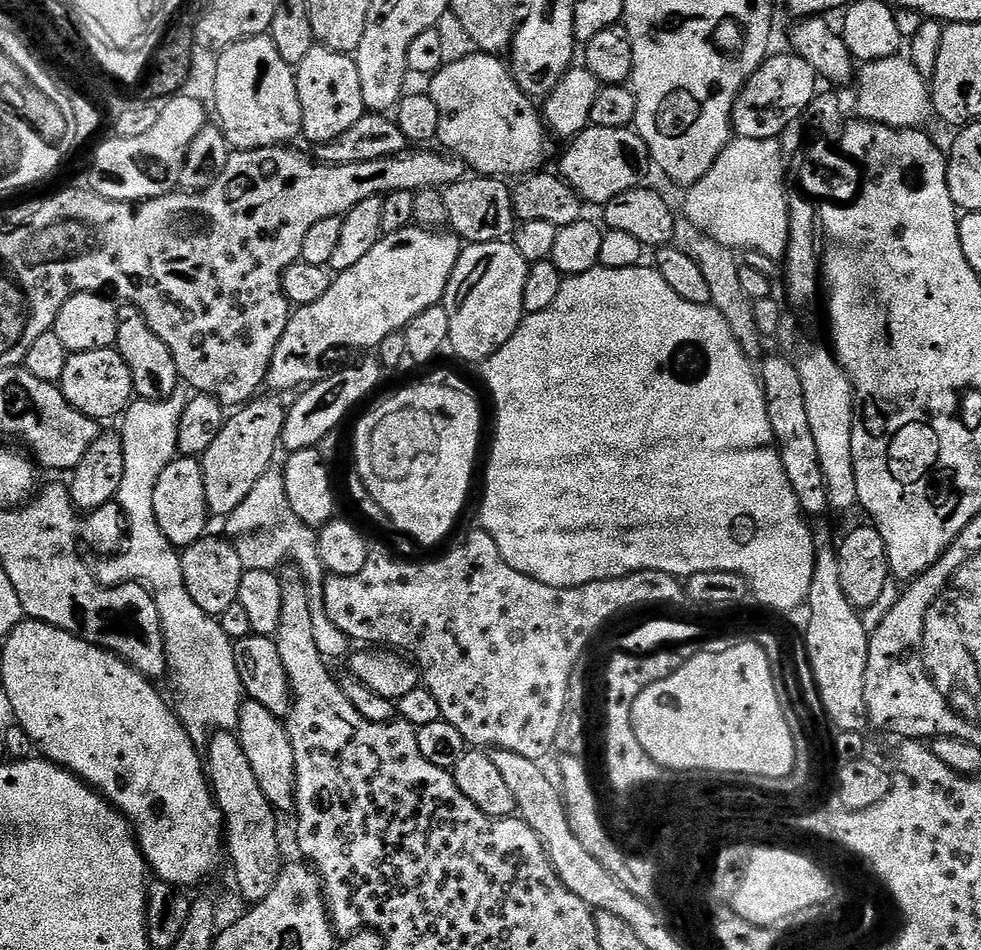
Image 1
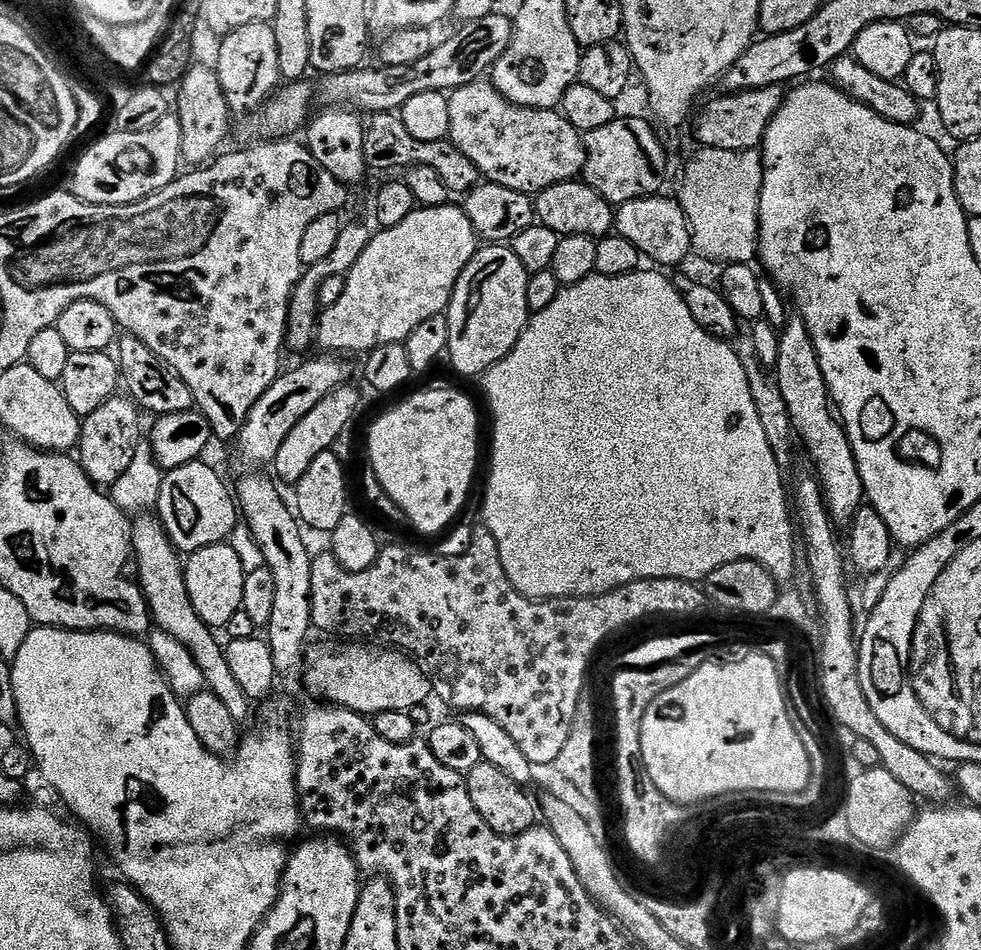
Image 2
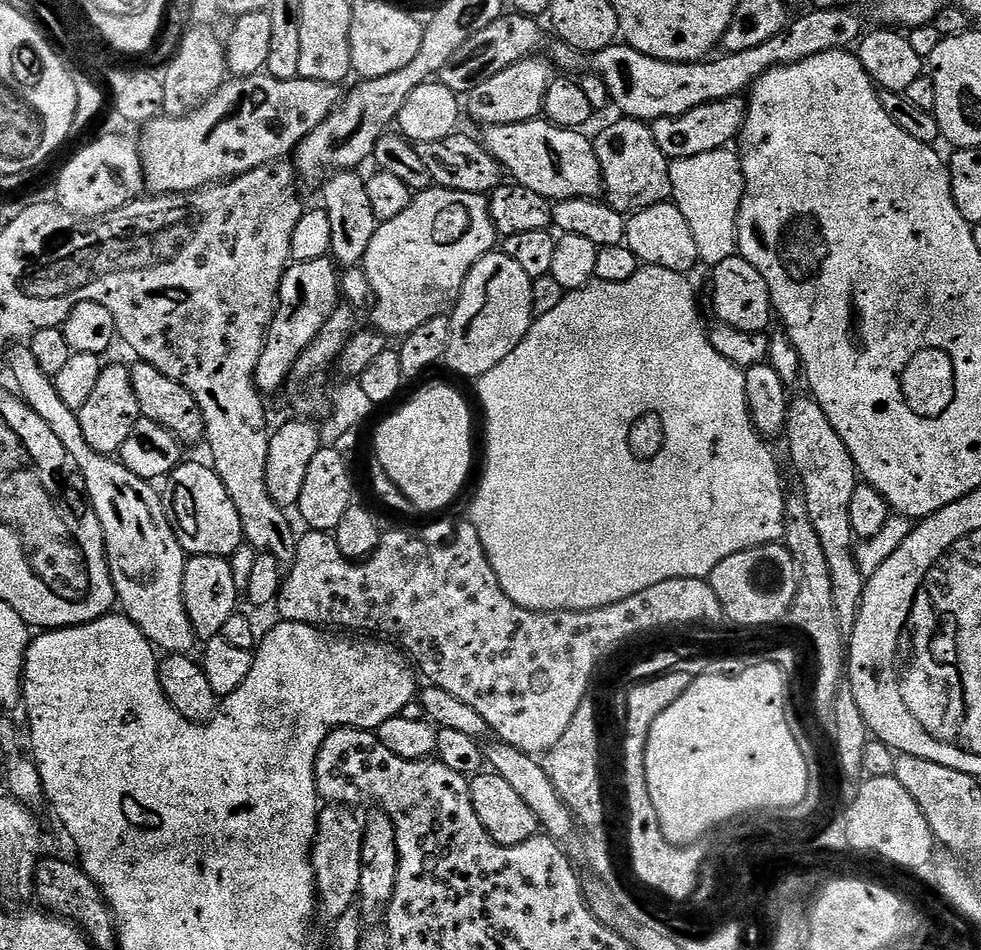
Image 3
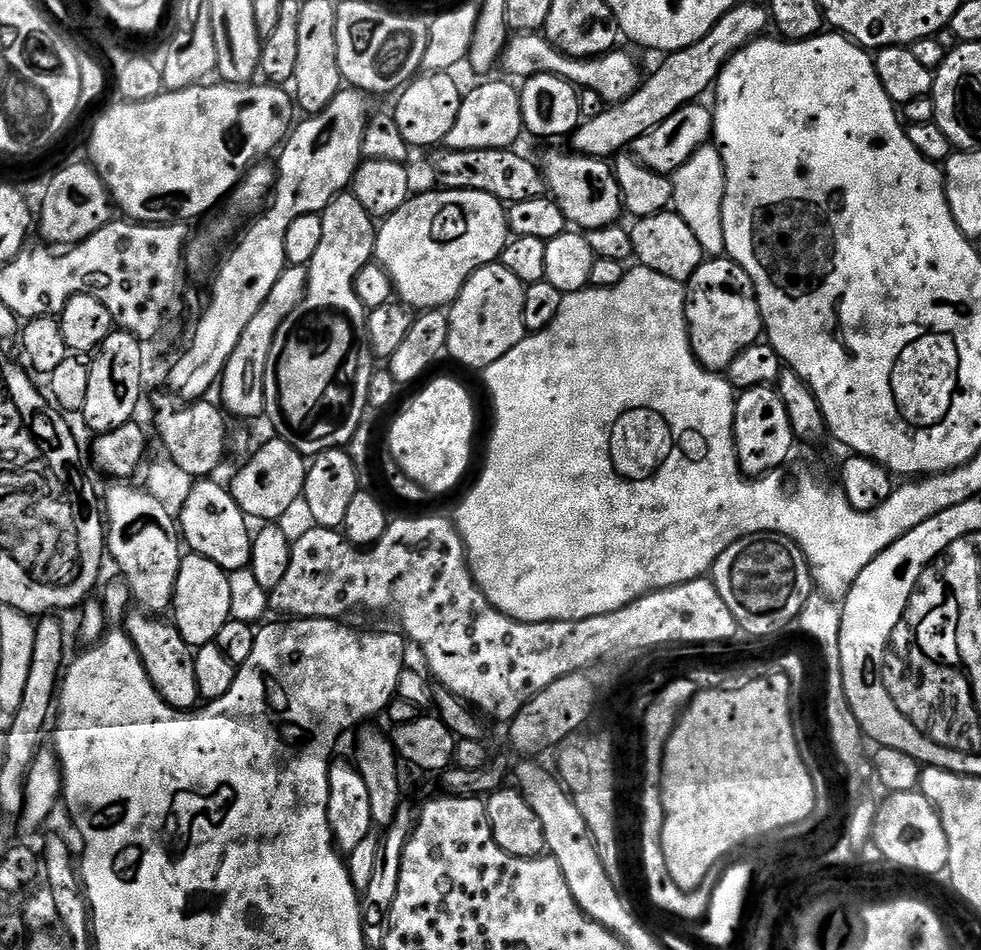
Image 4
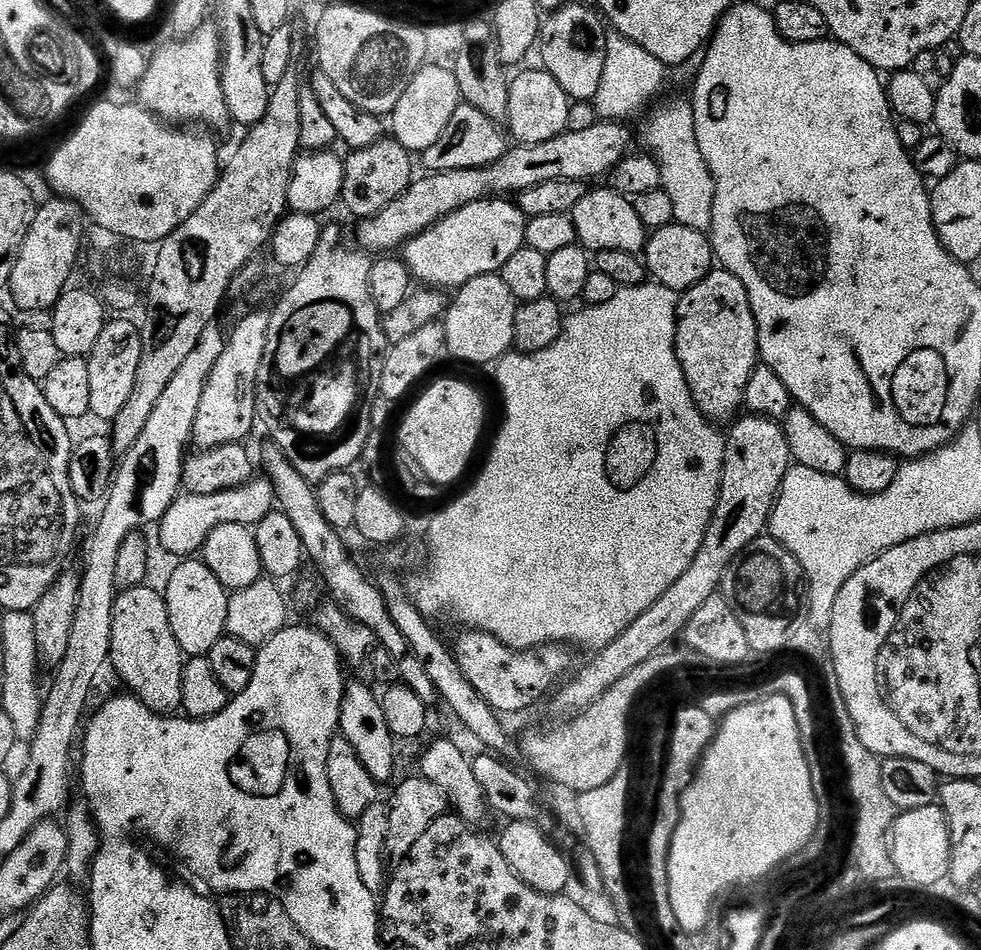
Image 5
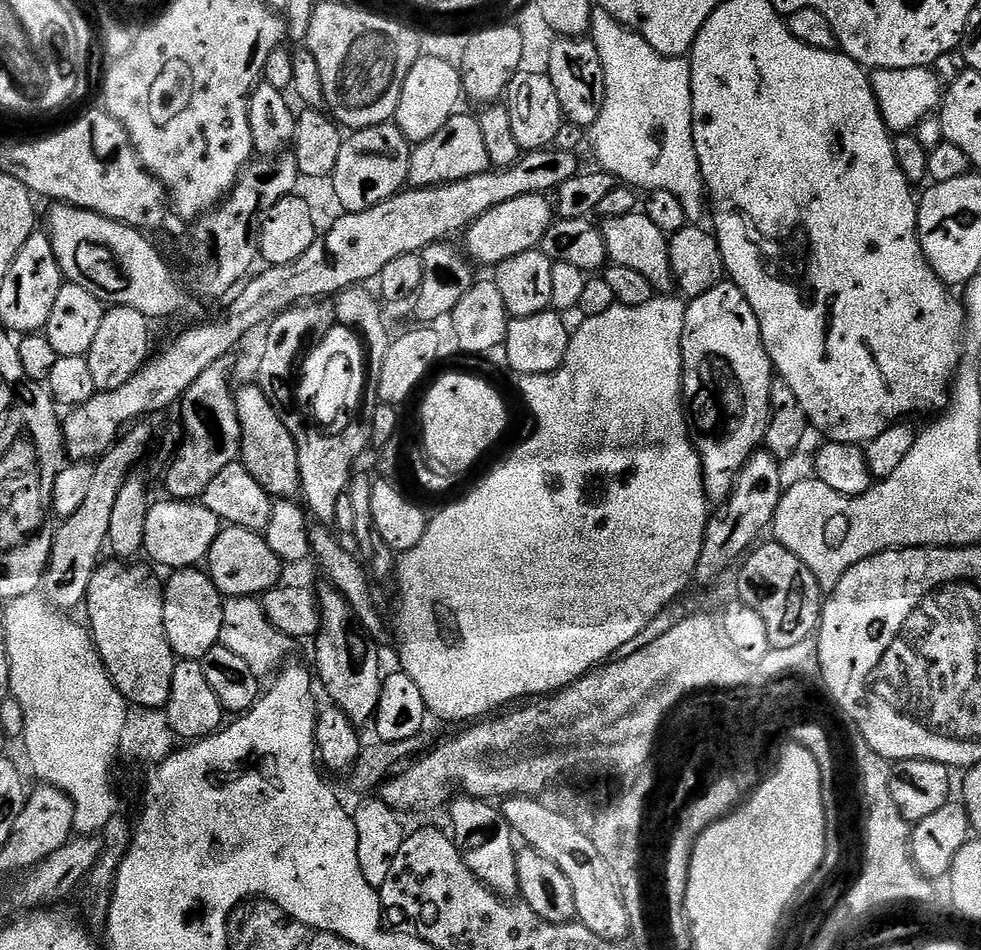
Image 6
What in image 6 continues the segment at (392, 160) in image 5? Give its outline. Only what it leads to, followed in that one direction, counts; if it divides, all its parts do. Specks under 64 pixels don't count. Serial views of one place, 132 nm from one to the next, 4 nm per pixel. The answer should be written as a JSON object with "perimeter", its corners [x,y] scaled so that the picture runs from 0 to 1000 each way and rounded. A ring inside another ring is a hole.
{"perimeter":[[[402,128],[364,135],[352,142],[351,153],[345,162],[345,175],[336,186],[338,202],[351,223],[368,223],[393,213],[416,194],[416,180],[421,153]]]}

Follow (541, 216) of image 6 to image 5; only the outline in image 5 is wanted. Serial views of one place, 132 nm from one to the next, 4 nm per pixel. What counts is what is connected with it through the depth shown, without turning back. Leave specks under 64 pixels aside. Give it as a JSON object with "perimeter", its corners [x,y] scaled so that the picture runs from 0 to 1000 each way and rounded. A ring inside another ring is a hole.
{"perimeter":[[[503,208],[501,211],[484,211],[479,217],[471,217],[463,225],[451,229],[442,238],[435,240],[430,246],[417,253],[410,265],[410,273],[415,278],[421,292],[428,295],[429,300],[439,301],[444,305],[468,305],[472,299],[479,297],[479,293],[488,291],[501,291],[509,287],[510,283],[524,272],[524,267],[530,261],[535,260],[534,247],[538,241],[538,232],[529,214],[522,215],[518,208]]]}

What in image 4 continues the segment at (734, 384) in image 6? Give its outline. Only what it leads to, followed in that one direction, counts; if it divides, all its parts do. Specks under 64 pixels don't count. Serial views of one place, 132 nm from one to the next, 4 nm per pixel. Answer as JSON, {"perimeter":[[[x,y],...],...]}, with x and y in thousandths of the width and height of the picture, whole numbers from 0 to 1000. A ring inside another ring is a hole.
{"perimeter":[[[722,272],[705,292],[699,303],[697,329],[701,333],[701,354],[705,358],[705,371],[717,387],[731,394],[737,393],[767,362],[777,354],[775,320],[771,317],[771,299],[745,272]]]}

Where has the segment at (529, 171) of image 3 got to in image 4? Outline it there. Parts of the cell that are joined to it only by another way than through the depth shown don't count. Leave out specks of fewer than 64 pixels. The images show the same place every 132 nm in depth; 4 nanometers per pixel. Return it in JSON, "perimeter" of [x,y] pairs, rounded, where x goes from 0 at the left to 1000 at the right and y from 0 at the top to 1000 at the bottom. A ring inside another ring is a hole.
{"perimeter":[[[563,160],[552,172],[552,184],[558,201],[562,209],[567,212],[569,218],[575,223],[575,231],[580,237],[586,238],[591,242],[602,242],[604,240],[620,240],[629,235],[633,229],[634,212],[632,209],[632,192],[628,188],[628,183],[619,167],[606,164],[593,164],[582,162],[578,164],[575,160]]]}

